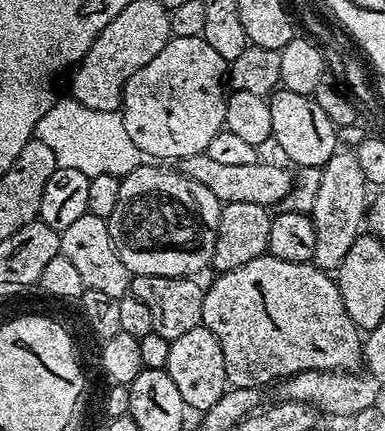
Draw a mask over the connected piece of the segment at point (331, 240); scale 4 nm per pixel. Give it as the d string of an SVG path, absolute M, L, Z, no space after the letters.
M335 151L334 157L327 164L322 165L320 188L316 193L312 211L312 219L316 226L316 250L314 251L313 263L323 270L335 270L340 266L352 244L356 242L358 236L363 235L364 225L367 223L368 196L366 198L366 191L368 191L368 185L364 178L364 170L360 170L357 151L342 151Z

